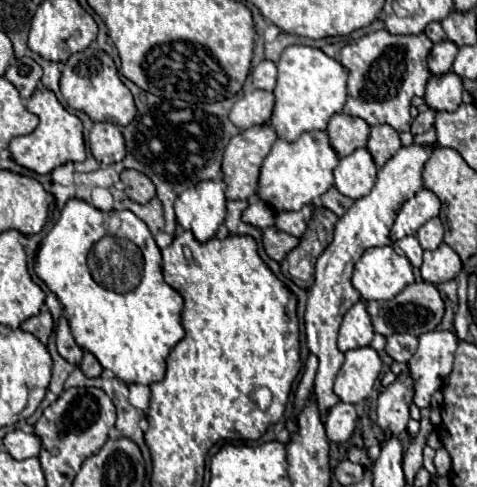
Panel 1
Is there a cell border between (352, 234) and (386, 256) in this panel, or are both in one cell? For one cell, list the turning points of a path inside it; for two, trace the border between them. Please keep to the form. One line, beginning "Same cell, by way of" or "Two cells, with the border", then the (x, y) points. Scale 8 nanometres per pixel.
Two cells, with the border (362, 300), (360, 293), (354, 289), (351, 282), (354, 265), (368, 249), (391, 246)

